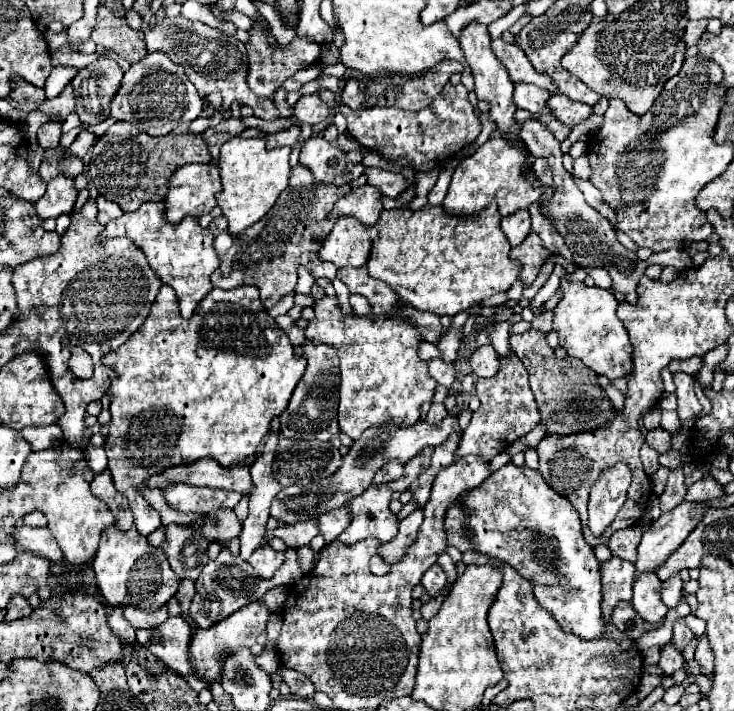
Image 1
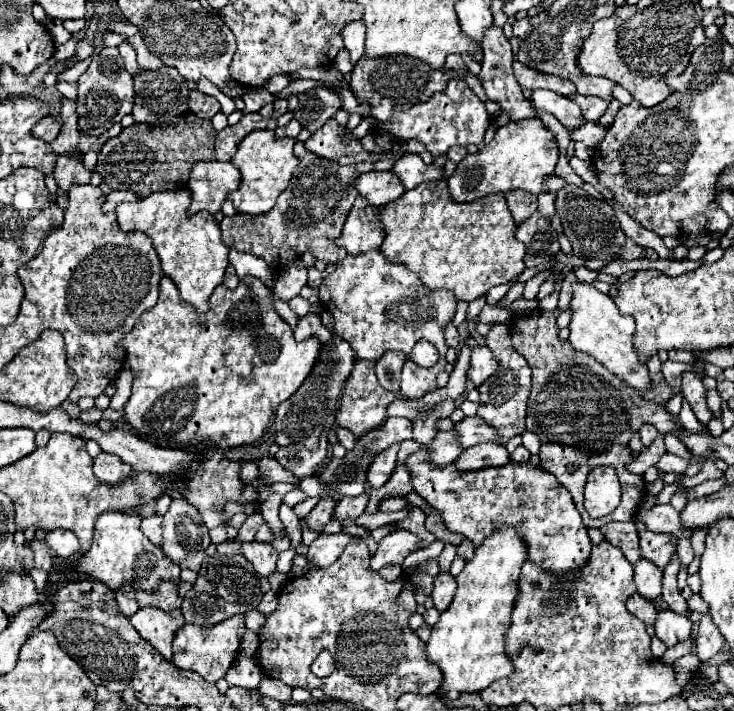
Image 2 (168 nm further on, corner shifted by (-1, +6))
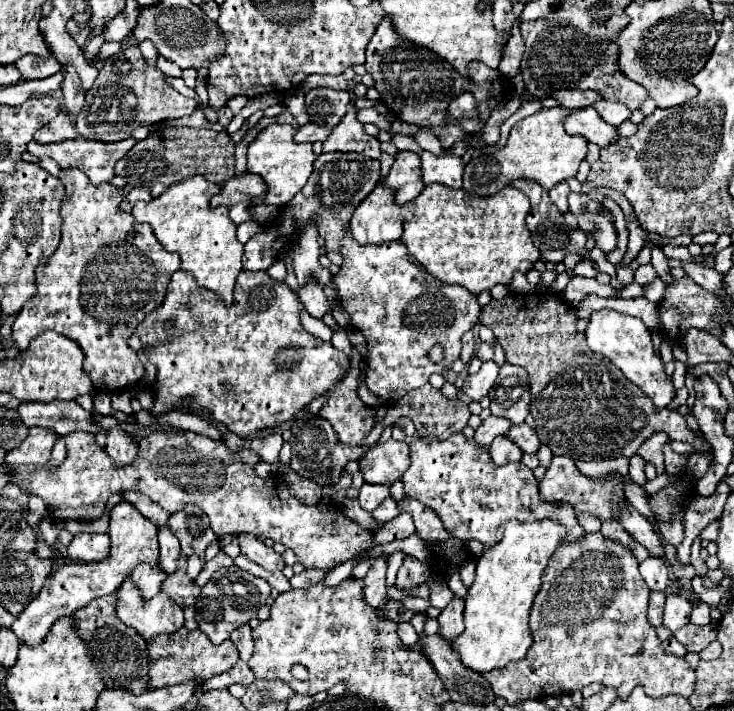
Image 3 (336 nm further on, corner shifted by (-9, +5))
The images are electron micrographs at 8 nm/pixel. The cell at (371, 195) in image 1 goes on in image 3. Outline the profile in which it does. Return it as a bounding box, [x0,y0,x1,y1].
[381,152,423,206]

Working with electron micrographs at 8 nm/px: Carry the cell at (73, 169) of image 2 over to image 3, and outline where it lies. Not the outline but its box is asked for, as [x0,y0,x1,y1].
[27,136,137,184]

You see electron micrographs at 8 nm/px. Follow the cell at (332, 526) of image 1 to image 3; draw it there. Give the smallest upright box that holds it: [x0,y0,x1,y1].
[359,484,389,512]

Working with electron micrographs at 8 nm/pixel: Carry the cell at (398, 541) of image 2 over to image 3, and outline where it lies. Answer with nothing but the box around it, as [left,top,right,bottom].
[365,554,389,608]

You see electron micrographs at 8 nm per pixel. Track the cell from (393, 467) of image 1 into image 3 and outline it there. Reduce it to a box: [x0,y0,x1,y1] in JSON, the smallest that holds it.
[361,440,409,486]

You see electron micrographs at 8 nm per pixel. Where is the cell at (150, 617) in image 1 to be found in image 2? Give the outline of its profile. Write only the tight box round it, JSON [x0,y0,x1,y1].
[137,581,183,611]

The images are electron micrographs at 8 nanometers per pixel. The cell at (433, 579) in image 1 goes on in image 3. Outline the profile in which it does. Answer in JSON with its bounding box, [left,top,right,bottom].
[439,596,463,642]

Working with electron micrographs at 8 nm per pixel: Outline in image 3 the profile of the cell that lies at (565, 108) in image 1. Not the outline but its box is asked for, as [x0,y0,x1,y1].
[593,100,631,126]

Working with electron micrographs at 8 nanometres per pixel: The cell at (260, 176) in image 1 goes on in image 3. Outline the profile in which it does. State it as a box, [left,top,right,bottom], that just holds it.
[247,124,315,206]

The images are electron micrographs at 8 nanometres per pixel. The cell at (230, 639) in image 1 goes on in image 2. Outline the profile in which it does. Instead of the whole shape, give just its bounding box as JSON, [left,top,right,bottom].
[171,615,245,681]

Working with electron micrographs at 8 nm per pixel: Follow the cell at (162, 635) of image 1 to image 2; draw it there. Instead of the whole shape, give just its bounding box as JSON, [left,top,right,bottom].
[129,607,185,661]

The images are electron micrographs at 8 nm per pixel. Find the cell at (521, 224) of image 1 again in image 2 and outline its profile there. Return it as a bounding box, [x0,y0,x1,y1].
[505,191,537,225]

